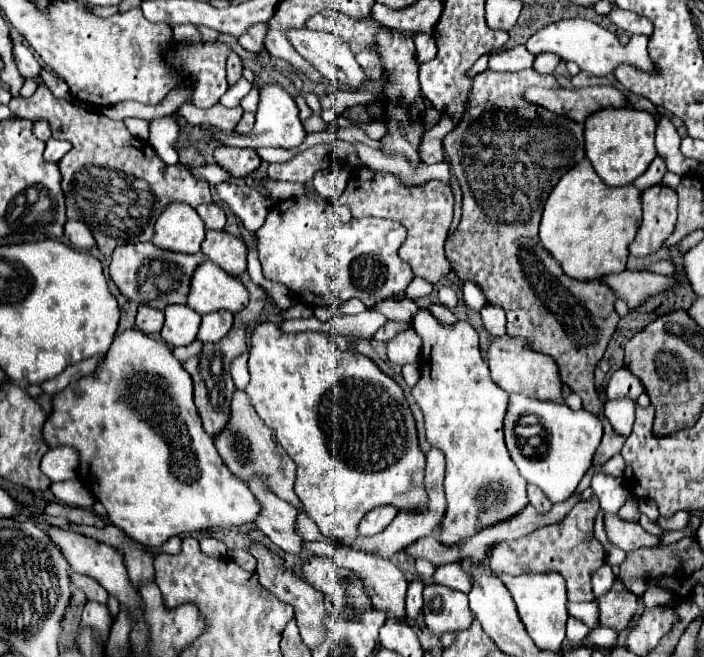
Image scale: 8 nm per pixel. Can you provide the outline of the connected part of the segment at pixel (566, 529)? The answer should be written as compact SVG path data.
M592 497L588 501L578 501L560 523L540 527L518 541L500 543L500 545L492 547L490 553L492 553L494 573L520 575L520 573L530 573L530 571L538 571L538 573L556 571L564 577L566 589L572 595L572 597L568 597L568 601L578 601L578 603L596 601L596 597L592 593L590 577L596 569L602 567L604 549L596 539L590 539L590 537L594 531L594 517L596 517L598 509L600 507L598 507L596 497Z

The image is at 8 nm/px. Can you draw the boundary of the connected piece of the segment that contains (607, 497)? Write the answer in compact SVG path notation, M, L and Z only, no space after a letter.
M596 471L592 475L590 487L598 497L604 513L618 513L618 509L626 503L626 497L630 495L628 487L624 485L624 479L612 477L610 473L604 471Z

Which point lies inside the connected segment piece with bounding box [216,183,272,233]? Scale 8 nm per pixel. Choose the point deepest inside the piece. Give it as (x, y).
(251, 207)

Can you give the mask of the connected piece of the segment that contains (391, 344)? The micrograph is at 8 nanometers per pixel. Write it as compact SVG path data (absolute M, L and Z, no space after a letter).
M408 329L404 333L398 333L392 341L388 341L386 357L390 363L404 367L420 359L420 349L422 349L422 339L414 329Z

